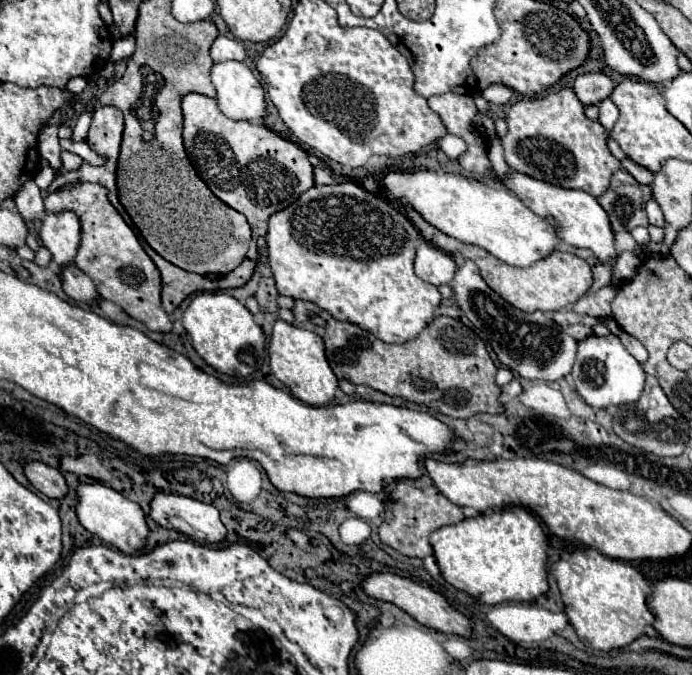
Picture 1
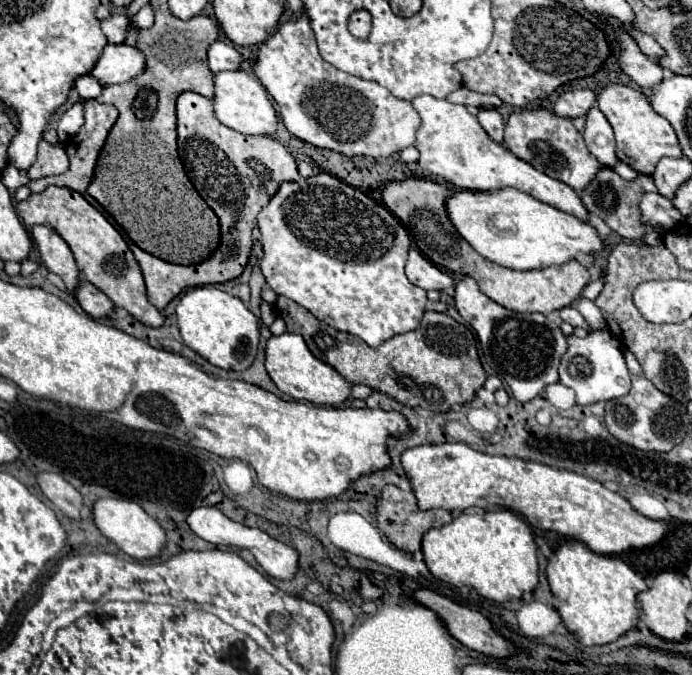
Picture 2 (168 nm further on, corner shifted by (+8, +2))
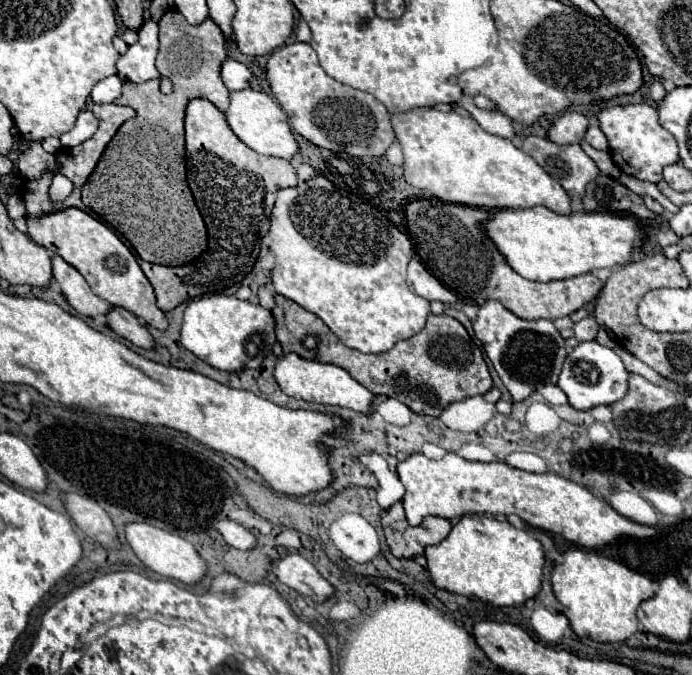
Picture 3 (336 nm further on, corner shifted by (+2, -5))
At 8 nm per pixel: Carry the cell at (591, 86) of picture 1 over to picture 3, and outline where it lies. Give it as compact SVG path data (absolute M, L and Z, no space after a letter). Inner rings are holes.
M564 112L552 126L548 138L556 144L580 144L588 128L588 118L582 112Z

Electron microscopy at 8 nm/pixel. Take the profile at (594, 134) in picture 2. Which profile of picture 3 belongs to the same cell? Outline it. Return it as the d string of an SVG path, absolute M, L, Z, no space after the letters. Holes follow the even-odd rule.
M596 116L590 118L590 126L588 126L588 132L586 132L584 140L586 140L592 148L602 150L602 152L608 152L608 138L606 138L604 132L600 130L600 124L598 124L598 118L596 118Z

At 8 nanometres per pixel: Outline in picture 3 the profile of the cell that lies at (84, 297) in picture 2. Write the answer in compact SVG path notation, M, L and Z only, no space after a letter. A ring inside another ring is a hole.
M112 306L110 312L106 314L106 322L118 336L130 340L132 344L142 346L142 348L152 348L154 346L154 340L148 334L146 326L138 324L138 320L132 312L128 312L120 306Z

